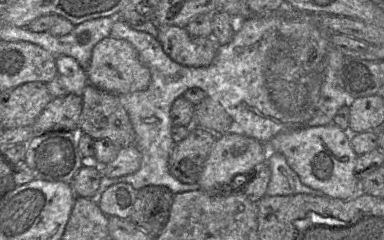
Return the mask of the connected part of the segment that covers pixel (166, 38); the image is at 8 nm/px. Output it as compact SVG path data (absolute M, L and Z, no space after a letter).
M158 26L156 39L174 62L195 68L209 66L219 46L212 36L193 37L186 28L178 26Z

